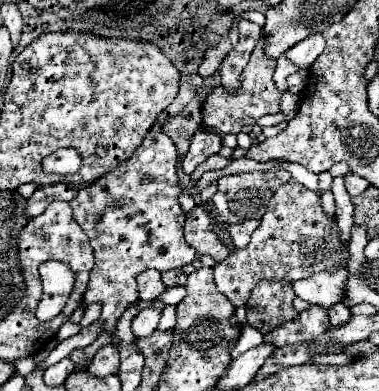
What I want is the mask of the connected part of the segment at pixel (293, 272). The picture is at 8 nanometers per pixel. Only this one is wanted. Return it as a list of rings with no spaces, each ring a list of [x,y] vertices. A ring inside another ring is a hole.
[[[289,180],[269,200],[267,212],[263,214],[259,228],[253,232],[249,246],[243,248],[243,250],[233,250],[225,258],[225,262],[215,264],[215,284],[217,284],[217,290],[221,294],[225,294],[235,306],[245,306],[253,284],[257,284],[263,278],[265,280],[289,280],[289,282],[295,282],[295,280],[307,278],[307,276],[311,276],[315,272],[331,270],[341,260],[347,262],[347,258],[349,258],[349,252],[341,250],[339,230],[337,230],[337,226],[331,226],[331,220],[325,216],[319,196],[315,192],[311,192],[309,188],[305,188],[303,184],[299,184],[295,180]]]

